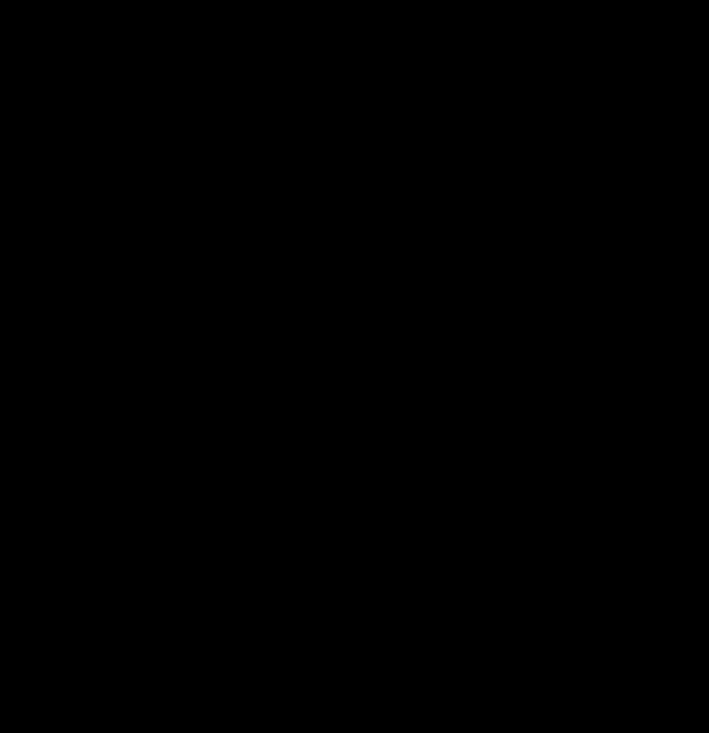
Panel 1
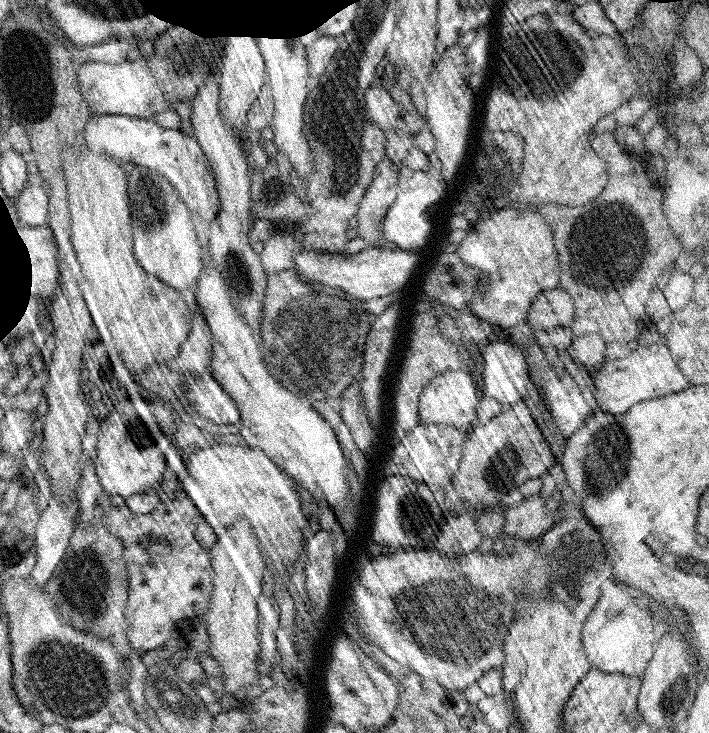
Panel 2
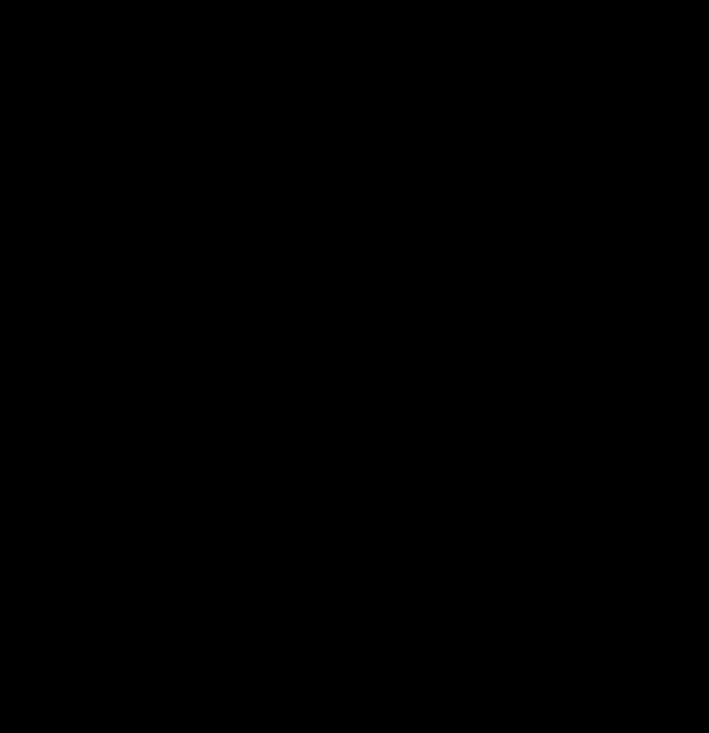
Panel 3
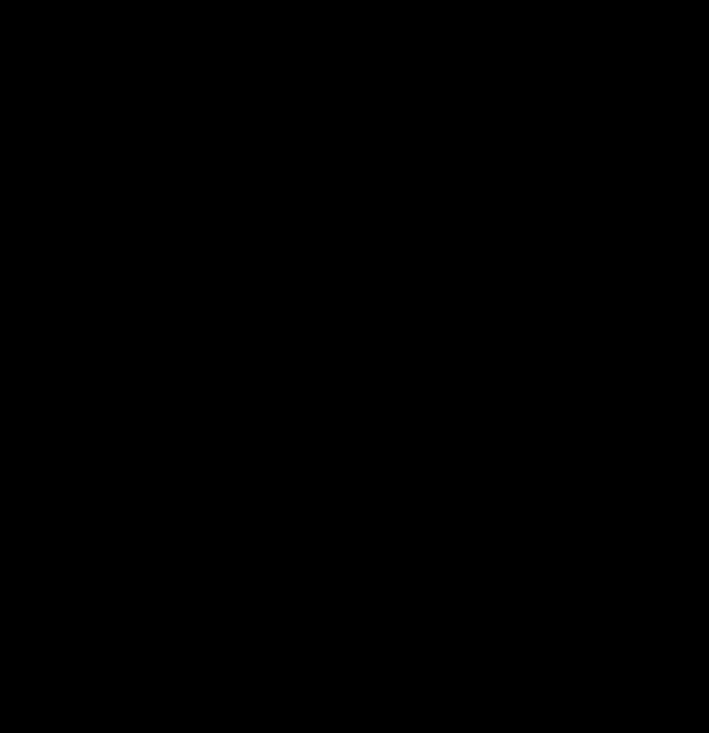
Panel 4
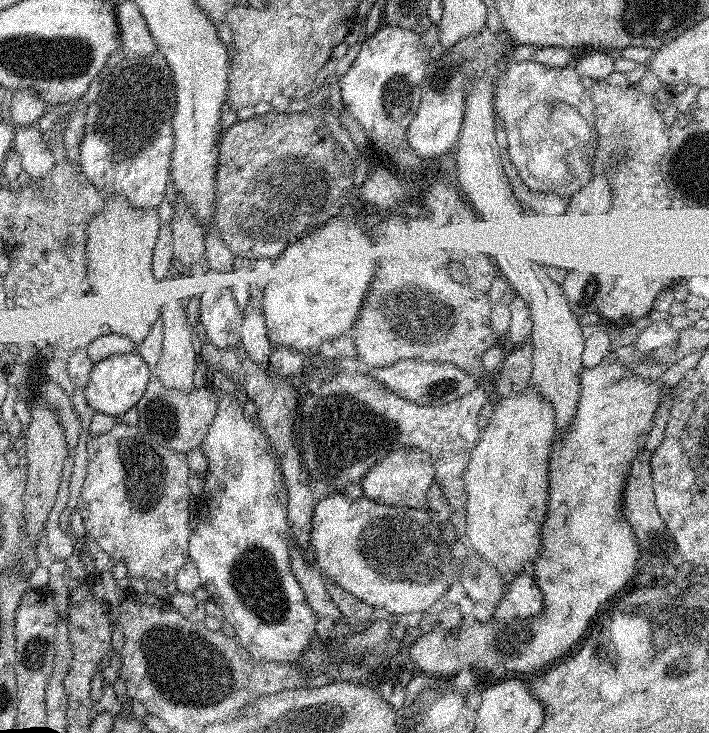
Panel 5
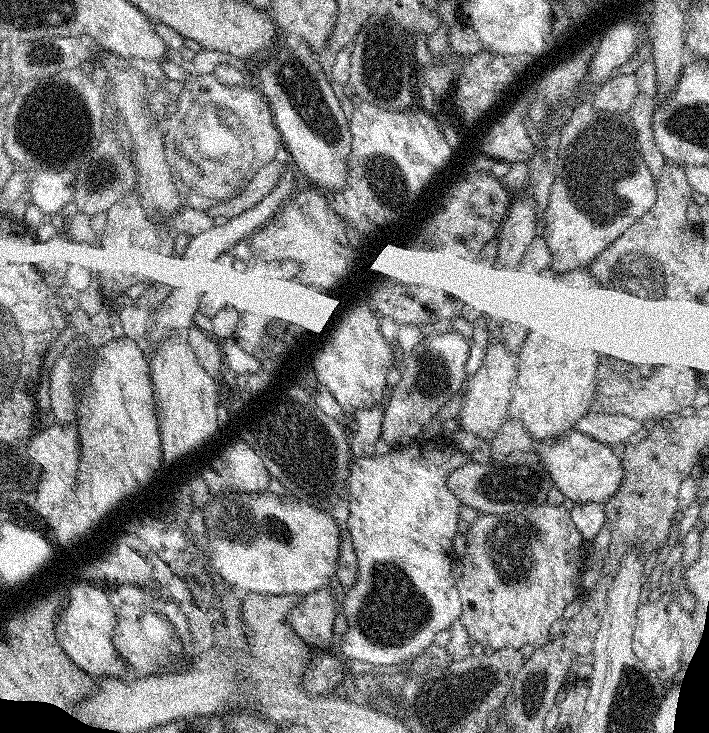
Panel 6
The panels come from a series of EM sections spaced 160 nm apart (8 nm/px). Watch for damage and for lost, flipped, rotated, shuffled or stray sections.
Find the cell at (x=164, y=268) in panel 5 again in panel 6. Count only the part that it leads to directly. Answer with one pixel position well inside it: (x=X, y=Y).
(x=536, y=258)

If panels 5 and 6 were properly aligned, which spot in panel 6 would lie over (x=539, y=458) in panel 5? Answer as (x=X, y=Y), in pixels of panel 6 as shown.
(x=155, y=446)

